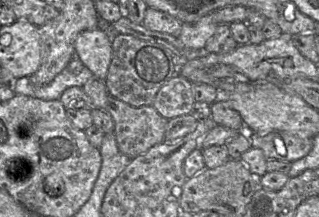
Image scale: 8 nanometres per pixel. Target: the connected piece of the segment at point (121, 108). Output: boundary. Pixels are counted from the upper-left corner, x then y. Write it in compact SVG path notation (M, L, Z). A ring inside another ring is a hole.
M96 78L90 79L82 89L90 97L95 108L108 112L113 118L118 148L129 158L134 159L145 154L150 148L165 140L168 120L161 116L152 105L142 107L130 106L111 96L105 86L105 82Z

